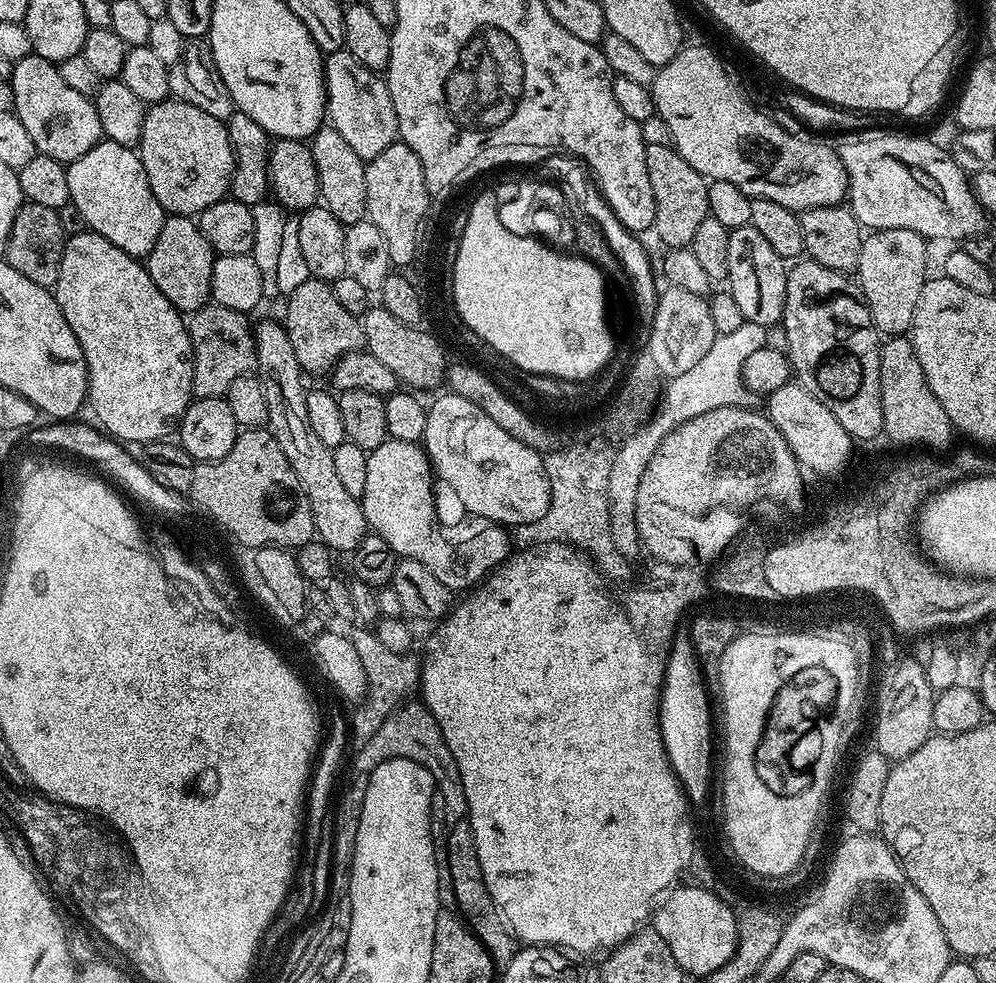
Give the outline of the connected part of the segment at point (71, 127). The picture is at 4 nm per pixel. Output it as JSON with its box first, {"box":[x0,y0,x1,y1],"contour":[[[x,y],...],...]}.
{"box":[11,54,104,166],"contour":[[[33,54],[14,64],[11,82],[14,86],[15,114],[30,133],[37,153],[67,166],[99,144],[104,131],[102,122],[98,122],[95,103],[89,97],[87,100],[74,85],[68,84],[60,71],[57,65]]]}

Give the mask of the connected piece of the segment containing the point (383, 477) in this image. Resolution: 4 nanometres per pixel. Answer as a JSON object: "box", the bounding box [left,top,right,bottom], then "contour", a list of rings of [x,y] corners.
{"box":[359,438,510,589],"contour":[[[390,438],[382,442],[378,450],[368,453],[366,490],[359,497],[359,502],[364,508],[369,529],[381,536],[397,557],[422,562],[422,566],[426,566],[426,570],[430,570],[438,582],[450,589],[471,589],[507,561],[510,555],[509,533],[499,524],[485,523],[484,529],[474,533],[469,540],[452,541],[440,529],[440,520],[436,517],[432,480],[432,464],[423,447]]]}

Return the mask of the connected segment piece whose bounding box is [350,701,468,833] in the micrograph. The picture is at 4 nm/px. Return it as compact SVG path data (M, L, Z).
M405 701L403 706L391 712L367 744L355 751L350 772L352 776L369 774L375 766L380 766L382 762L388 761L391 757L405 757L407 760L418 762L430 771L432 779L436 782L437 793L440 793L444 799L443 827L447 833L467 817L468 803L461 771L458 770L458 764L450 753L445 738L442 737L441 728L434 721L428 708L420 702L415 702L416 704L407 702Z

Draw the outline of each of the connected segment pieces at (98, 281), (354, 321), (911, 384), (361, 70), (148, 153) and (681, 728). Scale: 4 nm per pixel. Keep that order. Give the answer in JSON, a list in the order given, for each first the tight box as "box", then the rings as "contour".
[{"box":[54,230,194,445],"contour":[[[85,230],[82,234],[77,236],[68,236],[64,241],[64,253],[62,254],[62,270],[58,270],[58,282],[56,283],[54,289],[54,295],[58,306],[62,310],[62,314],[66,318],[66,322],[70,322],[70,330],[74,330],[74,338],[78,338],[78,346],[82,346],[82,354],[86,358],[86,366],[88,367],[88,399],[87,403],[92,404],[92,412],[97,416],[100,421],[98,421],[99,427],[103,431],[107,432],[109,436],[123,442],[125,445],[129,444],[145,444],[151,440],[163,441],[165,438],[171,437],[168,436],[177,431],[180,419],[184,417],[184,411],[188,408],[189,404],[192,403],[194,397],[192,394],[192,375],[194,374],[194,362],[192,361],[192,339],[188,336],[188,325],[186,323],[185,317],[178,309],[175,308],[171,302],[166,298],[166,294],[162,294],[162,290],[158,290],[158,286],[154,286],[154,278],[150,278],[147,267],[137,257],[126,254],[122,250],[118,250],[118,246],[114,246],[114,242],[106,242],[106,238],[102,238],[97,234],[97,232],[91,230]]]},{"box":[282,278,364,377],"contour":[[[310,278],[298,286],[298,290],[287,293],[288,305],[284,308],[282,323],[286,334],[290,338],[290,346],[294,346],[294,354],[298,354],[301,373],[309,377],[331,373],[332,367],[346,354],[357,351],[364,343],[364,330],[361,321],[354,313],[349,312],[335,298],[331,283],[326,280]]]},{"box":[880,337,954,450],"contour":[[[889,337],[880,348],[882,418],[885,437],[896,444],[916,444],[920,450],[944,450],[954,437],[946,410],[930,390],[921,362],[907,337]]]},{"box":[324,50,398,161],"contour":[[[346,50],[327,53],[324,62],[324,93],[328,95],[326,116],[331,127],[346,138],[354,154],[364,161],[378,158],[386,146],[397,143],[398,114],[394,114],[394,102],[390,98],[387,83],[372,72],[354,54]]]},{"box":[138,98,236,217],"contour":[[[169,98],[151,105],[145,111],[138,155],[146,170],[150,190],[154,190],[154,198],[158,198],[169,216],[199,217],[200,212],[206,210],[206,206],[214,206],[214,202],[229,195],[236,159],[230,146],[227,123],[218,118],[210,118],[210,114],[198,110],[198,106],[190,106],[190,102]]]},{"box":[659,626,712,803],"contour":[[[684,626],[676,630],[667,651],[664,685],[661,688],[659,724],[663,745],[671,768],[680,779],[686,797],[693,803],[707,803],[712,768],[712,722],[706,696],[706,681],[693,652],[691,631]]]}]

